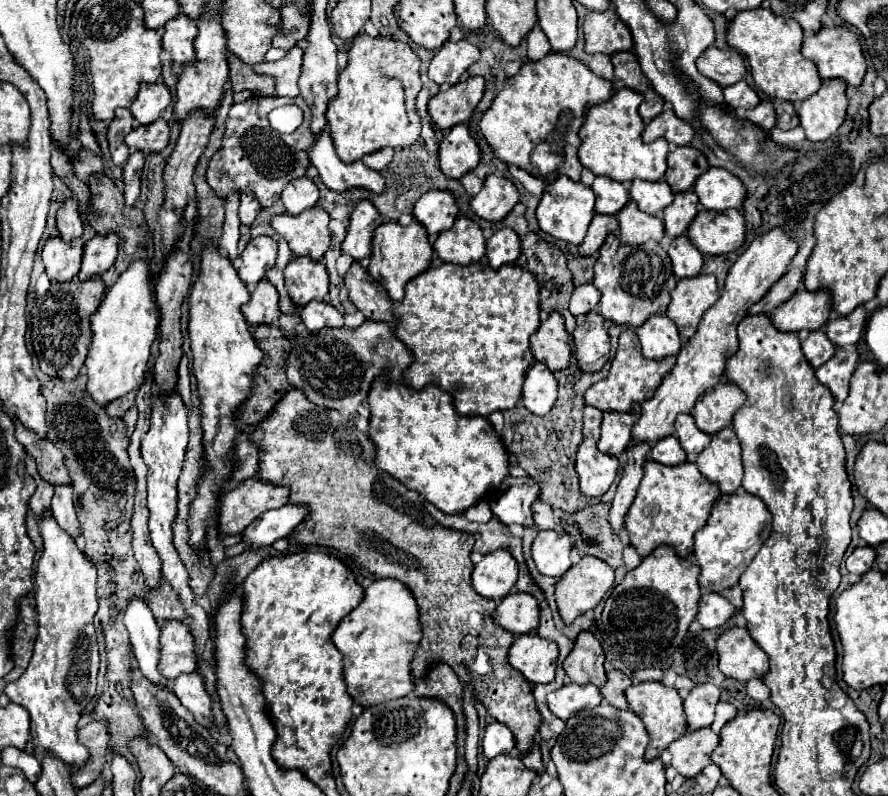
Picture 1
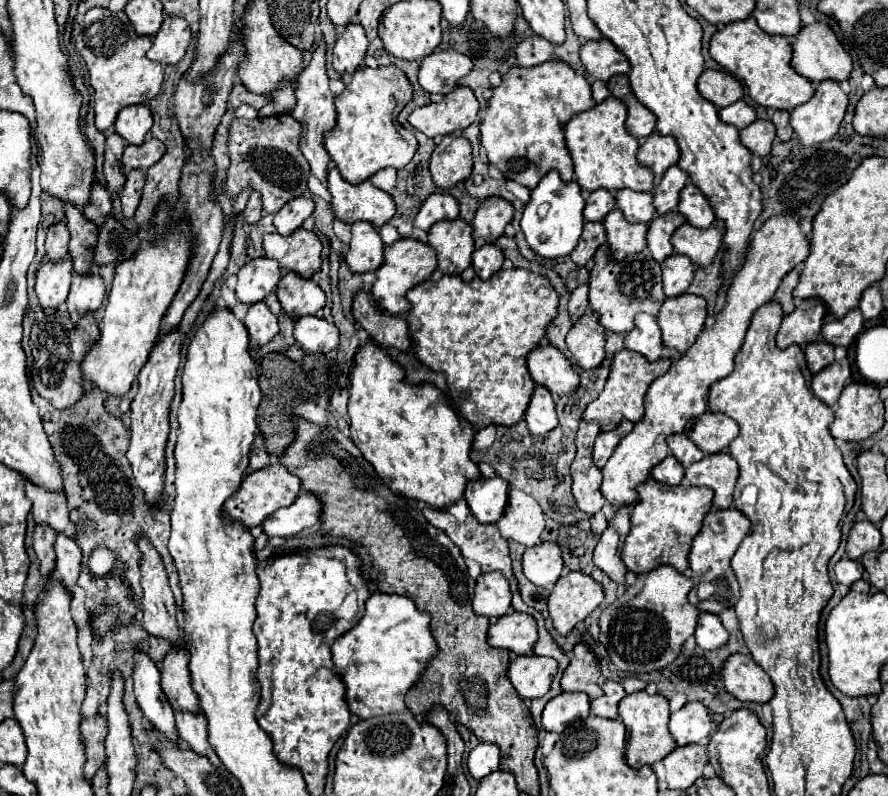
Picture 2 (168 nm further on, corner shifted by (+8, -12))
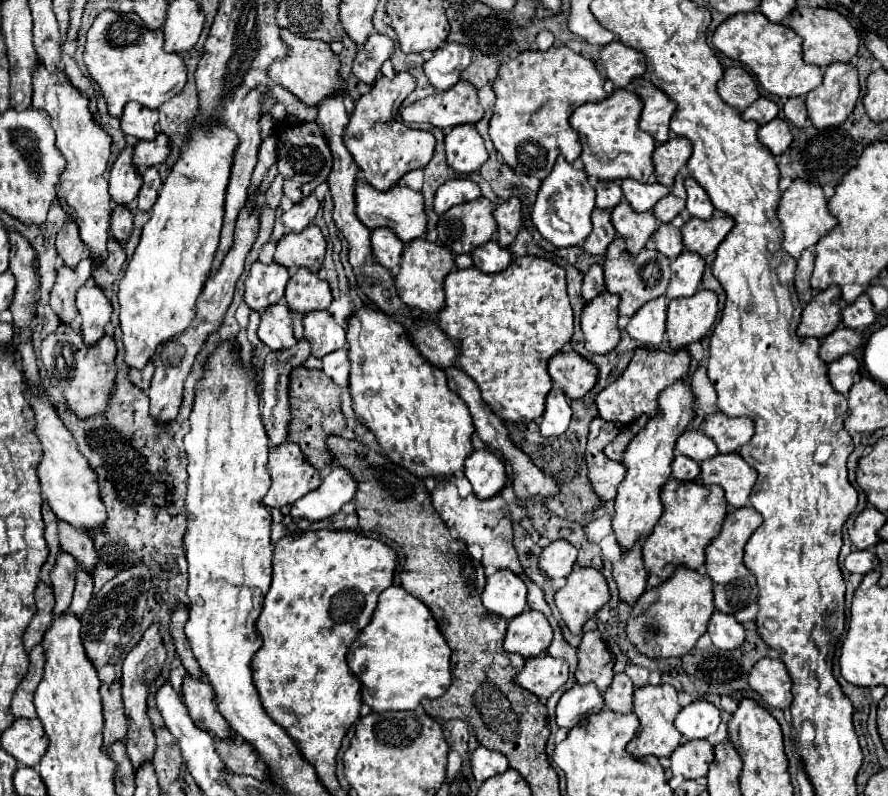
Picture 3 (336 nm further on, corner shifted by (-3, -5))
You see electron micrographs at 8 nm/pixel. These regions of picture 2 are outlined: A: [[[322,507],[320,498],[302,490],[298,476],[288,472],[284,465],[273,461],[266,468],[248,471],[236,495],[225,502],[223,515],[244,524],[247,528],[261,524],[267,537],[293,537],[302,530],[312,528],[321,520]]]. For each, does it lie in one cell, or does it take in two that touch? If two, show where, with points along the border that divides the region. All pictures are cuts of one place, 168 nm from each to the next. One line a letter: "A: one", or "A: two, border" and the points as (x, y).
A: two, border (302, 490), (292, 503), (274, 511), (262, 524)

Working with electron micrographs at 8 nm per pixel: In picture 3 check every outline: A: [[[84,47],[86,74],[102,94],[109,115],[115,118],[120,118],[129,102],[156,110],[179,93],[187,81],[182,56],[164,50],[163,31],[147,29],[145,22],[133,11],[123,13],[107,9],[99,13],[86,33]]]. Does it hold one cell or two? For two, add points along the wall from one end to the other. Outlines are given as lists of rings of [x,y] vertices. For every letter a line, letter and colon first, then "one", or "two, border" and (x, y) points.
A: one

